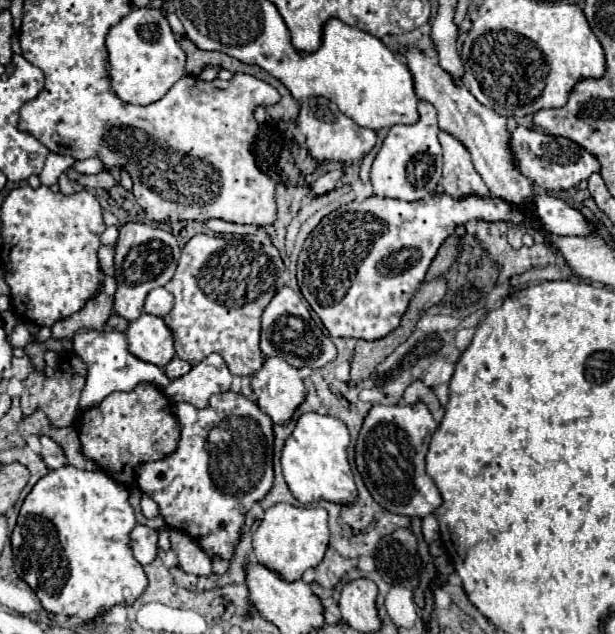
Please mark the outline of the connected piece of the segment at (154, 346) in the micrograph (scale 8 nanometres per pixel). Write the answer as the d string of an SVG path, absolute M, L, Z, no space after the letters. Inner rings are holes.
M142 313L130 323L126 335L130 353L146 363L164 369L174 357L174 335L162 317Z

